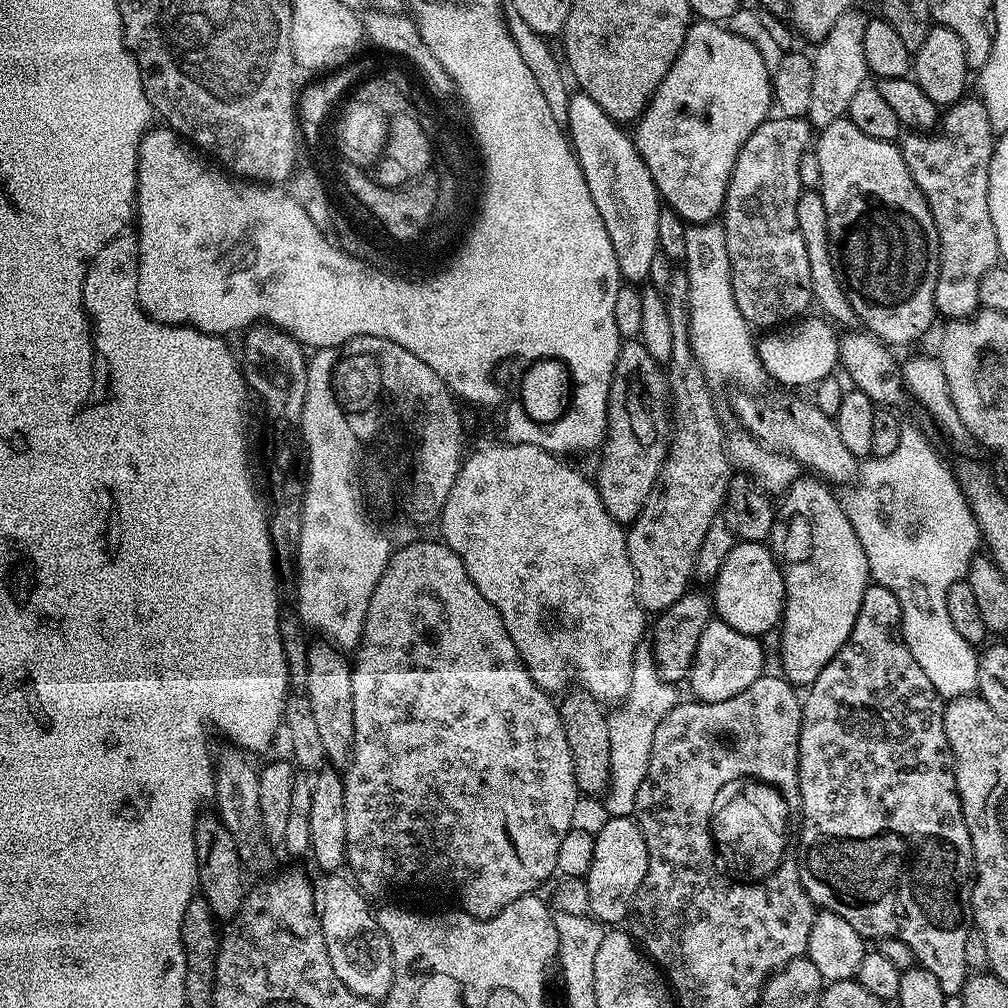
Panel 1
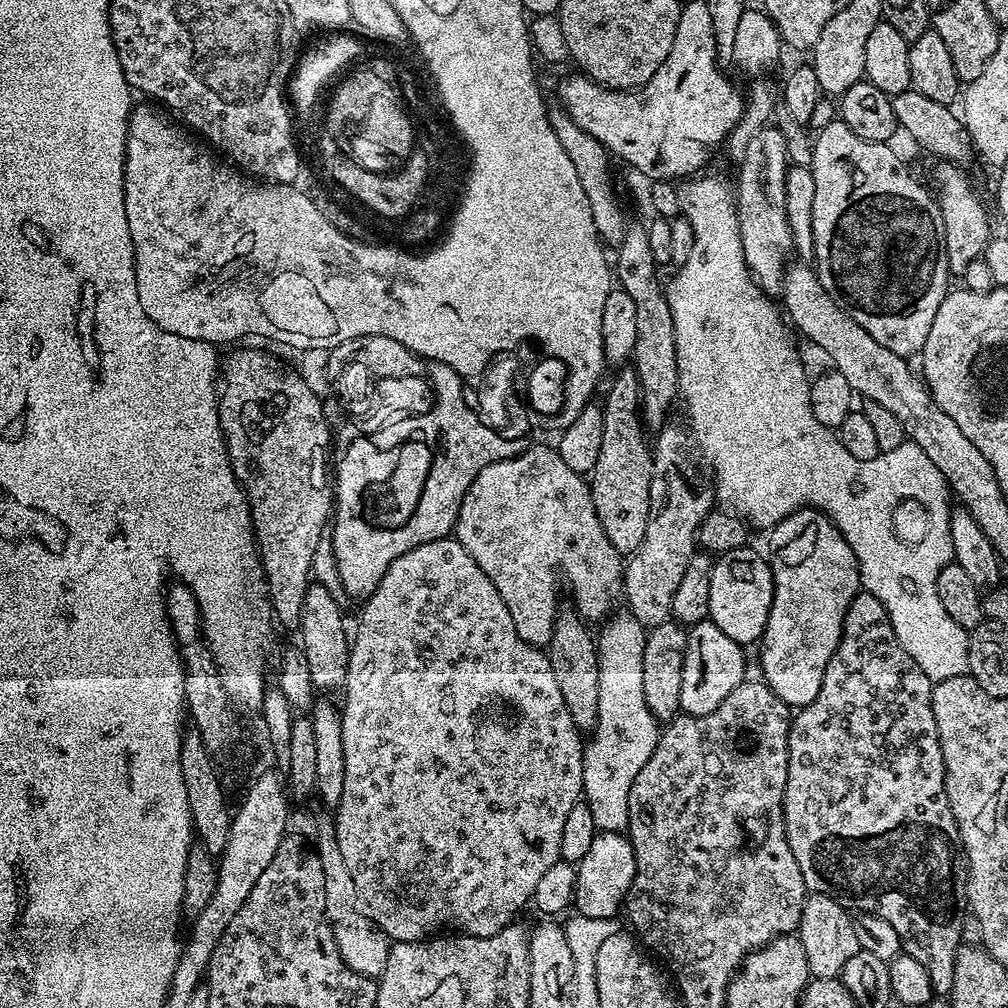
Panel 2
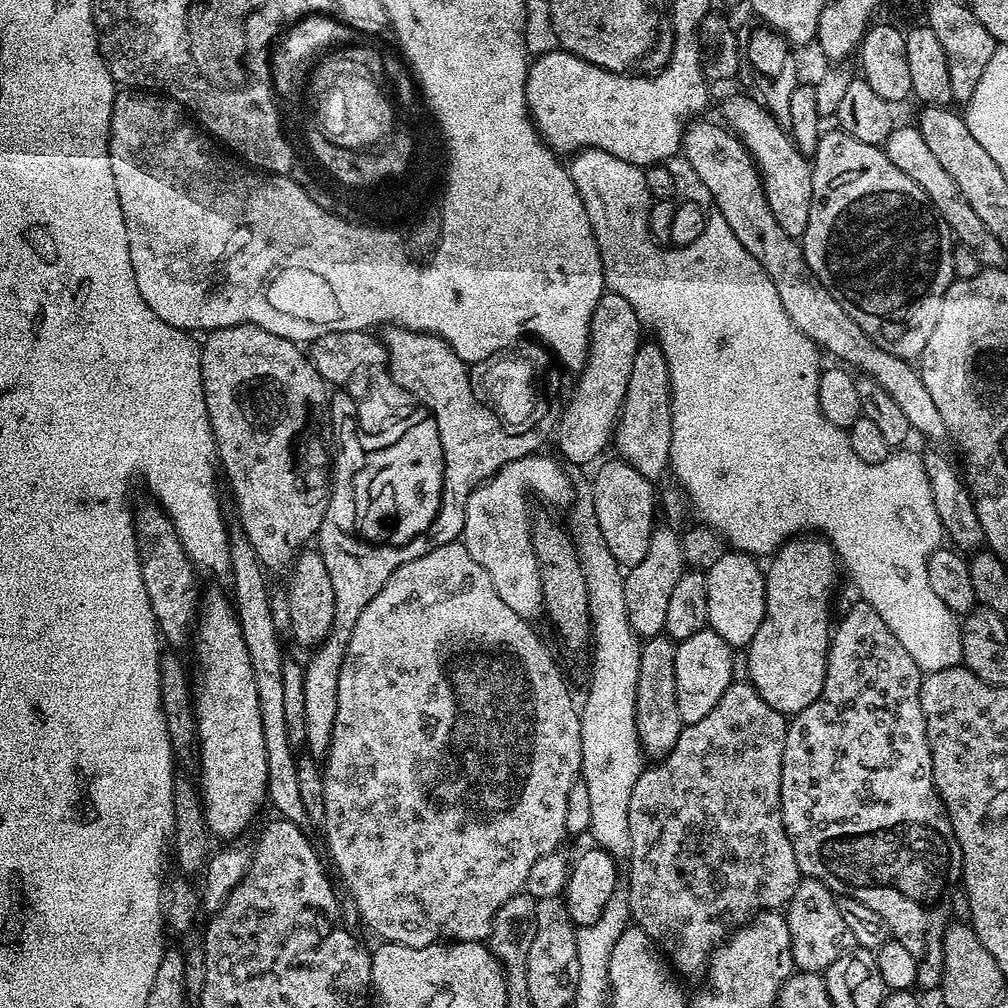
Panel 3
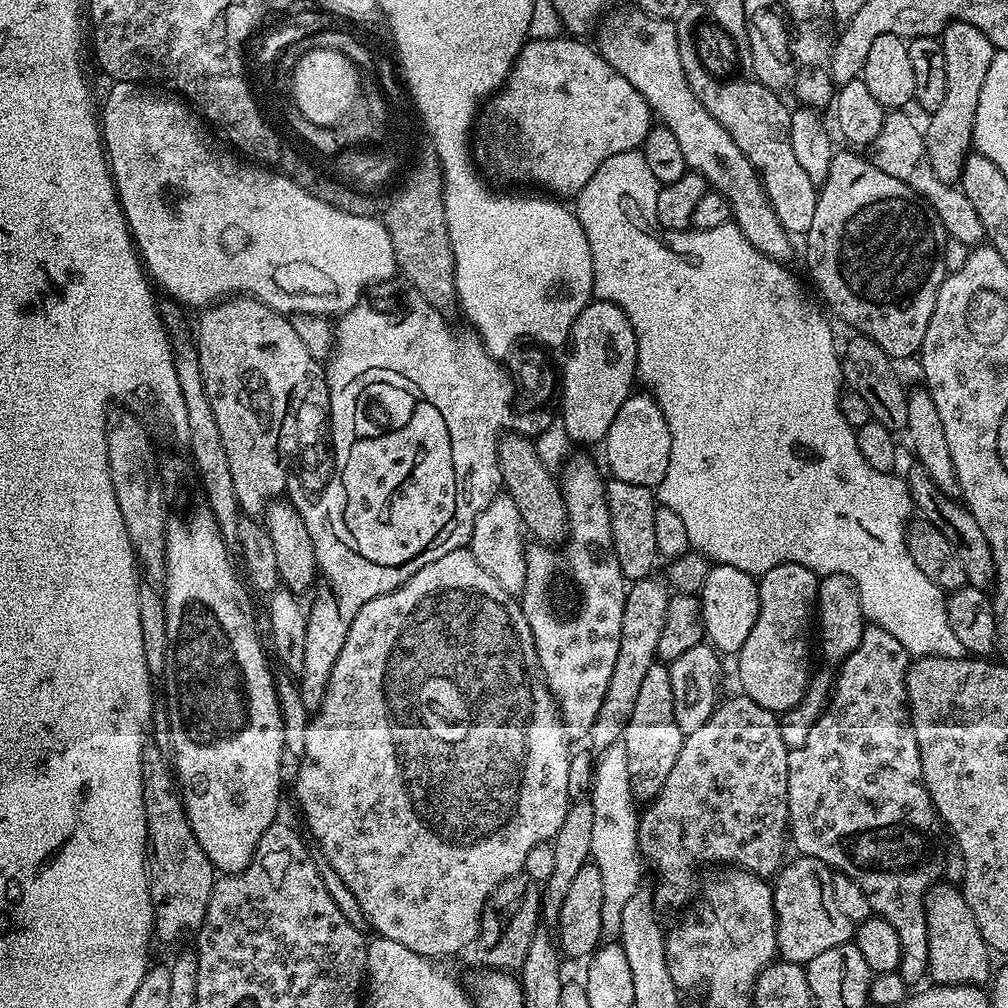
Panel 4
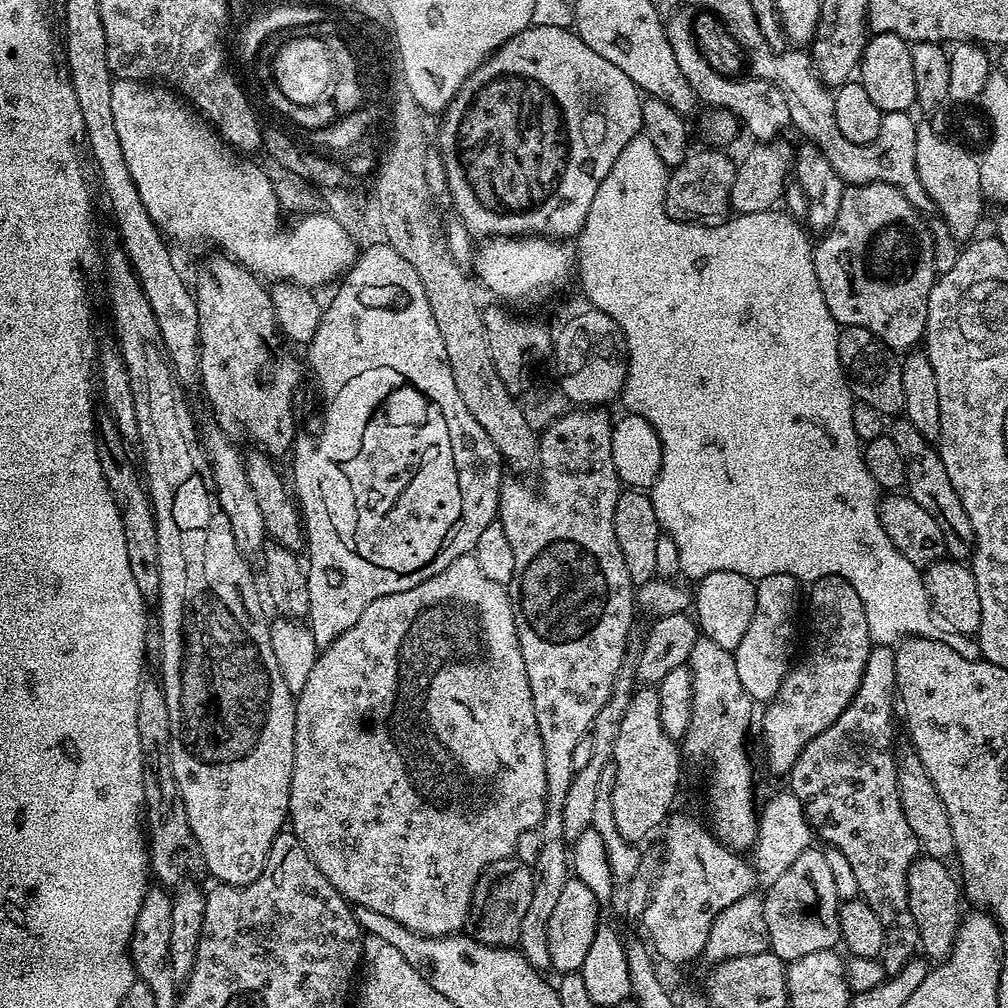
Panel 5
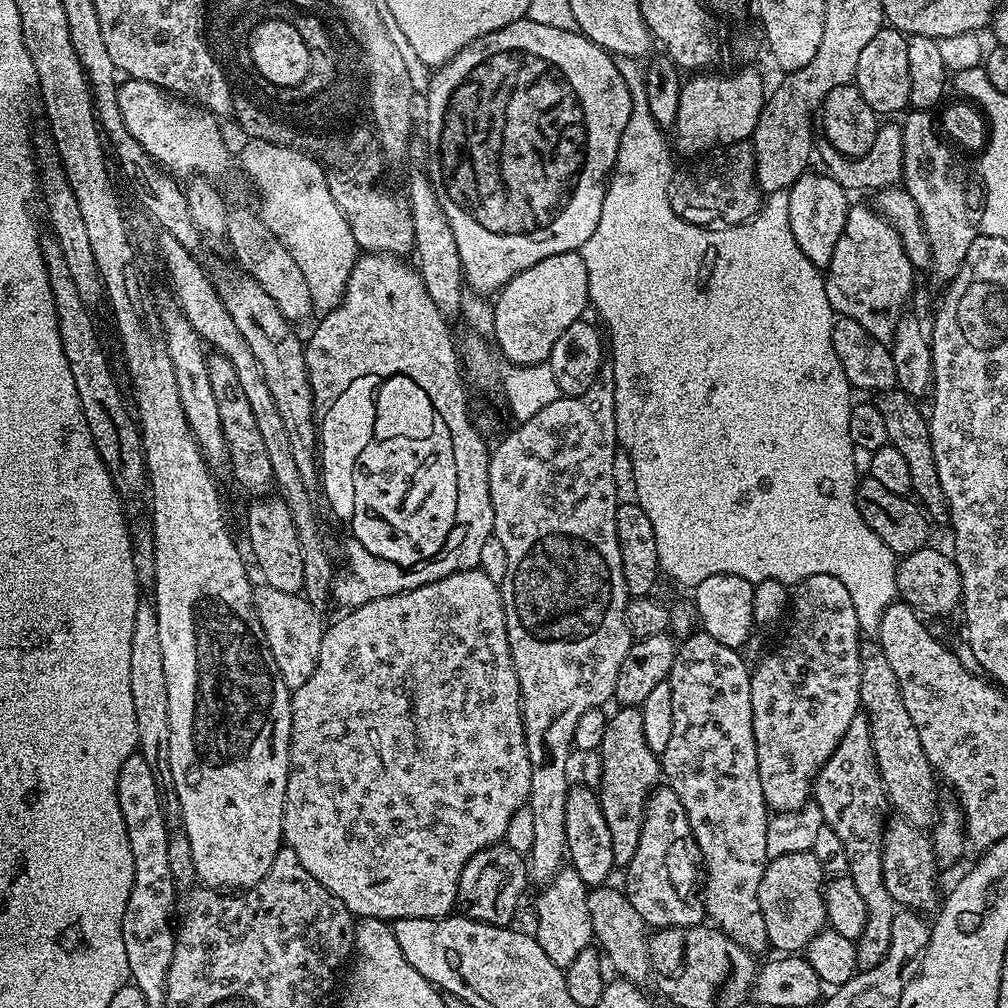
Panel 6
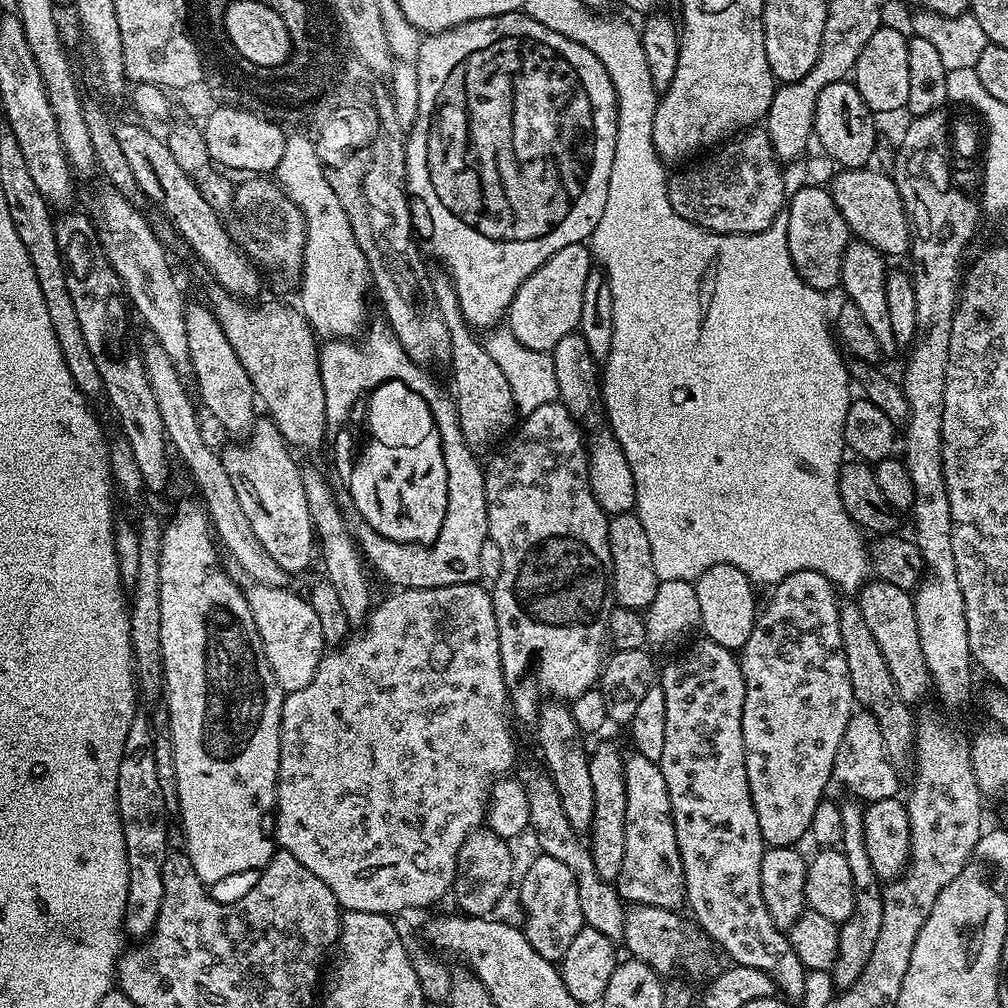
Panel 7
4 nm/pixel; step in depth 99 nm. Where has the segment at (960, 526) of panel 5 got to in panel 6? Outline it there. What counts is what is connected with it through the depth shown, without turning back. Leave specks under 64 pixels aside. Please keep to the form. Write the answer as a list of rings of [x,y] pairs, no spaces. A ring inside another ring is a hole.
[[[893,390],[879,393],[874,400],[878,414],[882,414],[882,422],[886,422],[888,443],[893,444],[906,458],[910,465],[910,482],[915,499],[922,505],[929,517],[943,517],[948,510],[948,503],[942,490],[942,482],[938,482],[938,466],[934,462],[934,446],[928,429],[928,416],[916,409],[917,401],[905,392]]]

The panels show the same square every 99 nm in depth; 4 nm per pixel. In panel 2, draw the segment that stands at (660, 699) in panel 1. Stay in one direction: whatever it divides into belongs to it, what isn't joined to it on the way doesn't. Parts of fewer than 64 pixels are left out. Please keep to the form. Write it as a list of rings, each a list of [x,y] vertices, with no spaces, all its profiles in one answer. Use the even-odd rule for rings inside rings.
[[[627,610],[611,616],[603,621],[604,629],[600,636],[598,632],[596,640],[598,714],[596,726],[590,732],[592,741],[583,745],[582,796],[597,822],[627,821],[630,786],[634,786],[638,770],[650,762],[650,754],[654,754],[662,731],[658,721],[652,717],[650,706],[646,706],[646,694],[642,694],[642,650],[646,650],[647,631]]]

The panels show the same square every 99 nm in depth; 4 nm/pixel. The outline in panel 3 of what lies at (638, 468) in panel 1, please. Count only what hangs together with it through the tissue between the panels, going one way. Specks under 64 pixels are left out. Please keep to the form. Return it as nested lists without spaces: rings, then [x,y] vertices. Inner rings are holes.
[[[619,458],[607,460],[599,465],[601,468],[596,476],[591,477],[594,510],[598,514],[598,526],[602,526],[602,538],[606,538],[610,554],[614,554],[621,569],[627,570],[638,566],[638,562],[646,558],[646,550],[650,550],[652,530],[657,523],[656,512],[658,516],[658,492],[652,489],[655,488],[653,481],[638,474],[634,466]]]

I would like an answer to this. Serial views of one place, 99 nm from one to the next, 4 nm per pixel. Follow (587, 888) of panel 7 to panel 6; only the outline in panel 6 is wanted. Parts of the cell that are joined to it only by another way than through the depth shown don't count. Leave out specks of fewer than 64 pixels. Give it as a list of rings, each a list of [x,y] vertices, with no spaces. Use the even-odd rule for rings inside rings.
[[[596,886],[588,893],[586,910],[590,910],[590,926],[599,951],[621,980],[644,986],[652,980],[652,963],[648,953],[648,937],[642,914],[630,906],[630,898],[619,887]]]

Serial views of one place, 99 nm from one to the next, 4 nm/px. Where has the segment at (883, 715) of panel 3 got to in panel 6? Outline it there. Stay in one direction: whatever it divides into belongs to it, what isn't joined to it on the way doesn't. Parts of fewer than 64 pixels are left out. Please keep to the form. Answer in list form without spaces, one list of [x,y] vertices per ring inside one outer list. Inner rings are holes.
[[[857,714],[850,722],[850,730],[838,742],[834,754],[820,767],[820,773],[812,784],[811,799],[816,801],[822,810],[825,825],[838,834],[845,844],[846,856],[849,859],[847,875],[858,886],[858,894],[862,894],[866,902],[868,917],[862,934],[855,940],[857,950],[857,969],[873,968],[886,958],[886,950],[890,950],[890,936],[894,931],[894,918],[898,905],[894,898],[890,898],[890,890],[886,890],[886,882],[882,872],[882,850],[884,849],[884,830],[890,816],[890,803],[887,791],[884,789],[883,778],[876,765],[876,756],[872,749],[872,725],[867,716]]]

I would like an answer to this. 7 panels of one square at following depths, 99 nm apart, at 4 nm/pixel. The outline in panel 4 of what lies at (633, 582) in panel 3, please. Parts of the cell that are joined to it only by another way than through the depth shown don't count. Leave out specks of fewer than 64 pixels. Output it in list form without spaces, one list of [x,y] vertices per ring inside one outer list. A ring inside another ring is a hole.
[[[656,579],[637,580],[628,589],[626,606],[622,612],[618,662],[614,662],[614,674],[610,674],[606,698],[602,698],[602,710],[598,710],[598,718],[594,718],[594,726],[590,733],[593,749],[603,750],[621,743],[626,726],[630,722],[630,714],[634,714],[634,701],[638,699],[638,689],[642,686],[650,666],[657,663],[658,637],[662,634],[662,625],[666,623],[670,589],[663,579]]]

